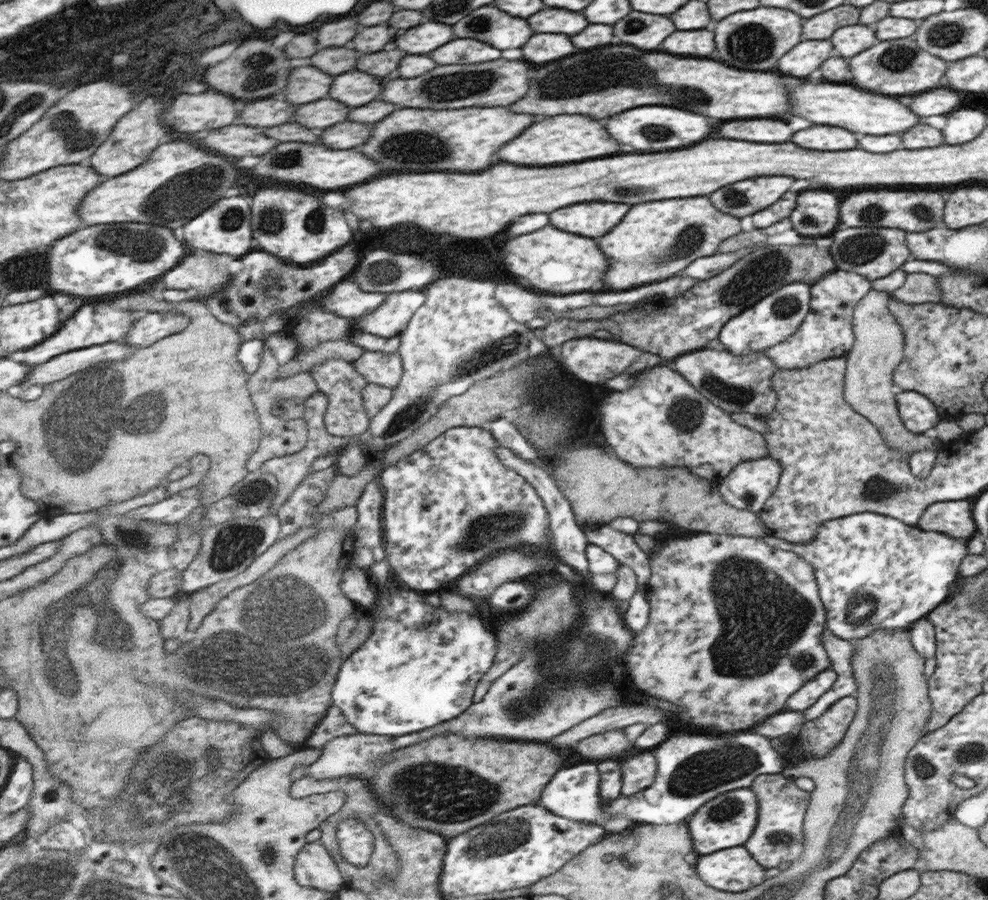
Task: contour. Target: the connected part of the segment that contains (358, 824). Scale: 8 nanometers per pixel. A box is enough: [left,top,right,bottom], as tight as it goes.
[338,817,375,865]

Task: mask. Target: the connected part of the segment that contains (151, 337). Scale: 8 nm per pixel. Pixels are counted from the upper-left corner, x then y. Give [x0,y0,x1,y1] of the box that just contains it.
[123,314,187,349]

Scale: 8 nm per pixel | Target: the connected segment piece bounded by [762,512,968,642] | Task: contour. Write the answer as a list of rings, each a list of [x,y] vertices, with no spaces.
[[[860,512],[859,514],[828,520],[819,526],[813,538],[814,539],[811,539],[805,544],[793,544],[767,534],[762,537],[768,545],[794,552],[803,560],[806,560],[811,565],[811,568],[814,568],[818,596],[821,598],[823,609],[826,610],[826,631],[831,632],[834,636],[837,636],[837,638],[847,642],[861,640],[869,636],[871,632],[883,628],[894,631],[899,629],[908,631],[911,624],[915,623],[915,620],[926,617],[927,613],[934,611],[934,609],[938,607],[938,604],[943,602],[943,598],[945,598],[947,592],[949,592],[949,586],[951,586],[951,584],[955,582],[955,578],[957,578],[957,568],[960,568],[960,566],[957,566],[957,560],[962,562],[965,554],[968,553],[968,550],[965,550],[965,542],[967,542],[967,539],[949,537],[945,533],[940,532],[925,532],[916,526],[912,527],[911,525],[903,524],[903,521],[895,520],[895,517],[883,516],[875,512]]]

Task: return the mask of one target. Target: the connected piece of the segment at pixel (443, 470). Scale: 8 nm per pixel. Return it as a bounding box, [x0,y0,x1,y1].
[378,426,552,592]

